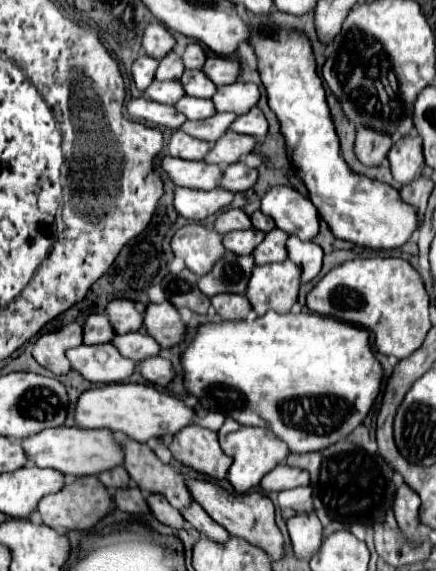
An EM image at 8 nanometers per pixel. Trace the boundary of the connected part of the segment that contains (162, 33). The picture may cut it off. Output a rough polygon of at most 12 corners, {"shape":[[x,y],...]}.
{"shape":[[163,24],[145,28],[143,48],[161,60],[175,48]]}

